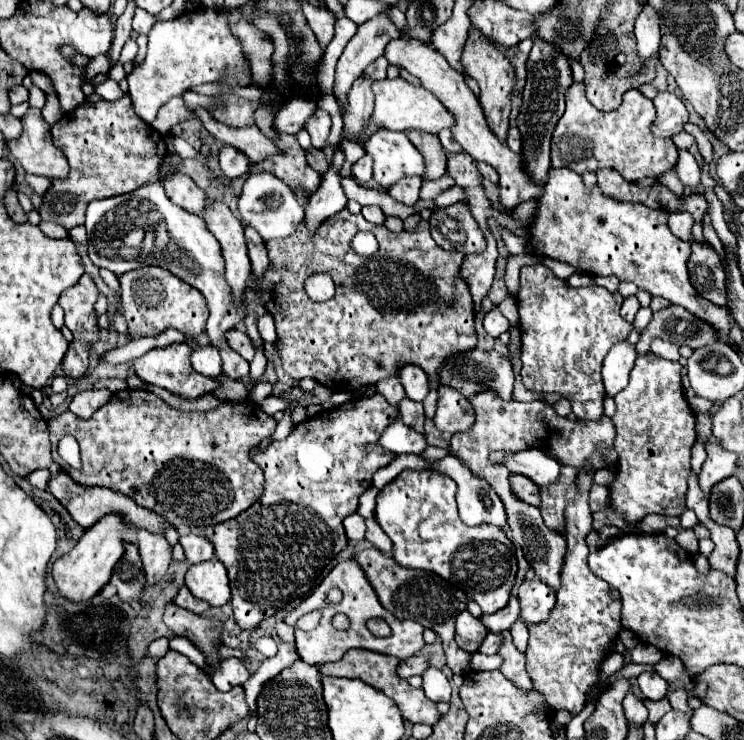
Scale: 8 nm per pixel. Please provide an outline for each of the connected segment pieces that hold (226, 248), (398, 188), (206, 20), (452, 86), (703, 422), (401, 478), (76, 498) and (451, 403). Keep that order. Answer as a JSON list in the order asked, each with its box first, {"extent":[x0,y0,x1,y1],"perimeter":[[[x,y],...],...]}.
[{"extent":[203,202,251,300],"perimeter":[[[213,202],[203,216],[207,230],[219,240],[225,258],[225,280],[233,288],[235,300],[241,300],[245,282],[251,274],[251,262],[247,256],[247,244],[243,236],[243,224],[233,216],[227,204]]]},{"extent":[387,176,421,206],"perimeter":[[[405,176],[397,184],[393,184],[393,188],[389,188],[387,194],[405,206],[413,206],[419,200],[419,188],[421,188],[419,176]]]},{"extent":[127,8,251,124],"perimeter":[[[195,8],[173,20],[157,22],[149,32],[149,52],[141,66],[127,76],[129,96],[141,120],[151,124],[157,110],[173,96],[205,82],[219,82],[223,74],[239,76],[241,86],[251,82],[251,62],[241,40],[231,32],[223,8]]]},{"extent":[385,38,543,214],"perimeter":[[[399,38],[399,40],[391,40],[387,50],[385,50],[385,58],[393,64],[393,66],[403,66],[409,74],[417,76],[421,80],[421,84],[431,90],[441,104],[445,104],[445,108],[449,112],[453,112],[455,116],[455,126],[451,128],[453,138],[463,146],[463,150],[473,156],[479,162],[485,162],[489,166],[493,166],[497,170],[497,174],[501,176],[499,180],[499,194],[501,194],[501,204],[507,206],[507,214],[511,210],[525,202],[525,200],[539,200],[543,196],[543,186],[533,184],[529,180],[529,176],[525,176],[525,170],[521,168],[521,154],[515,154],[513,150],[509,150],[509,146],[501,140],[497,140],[497,136],[493,136],[493,132],[489,132],[483,108],[479,98],[469,90],[469,86],[465,84],[465,78],[461,72],[457,72],[455,68],[449,66],[449,62],[433,48],[429,48],[427,44],[419,42],[419,40],[407,40],[407,38]]]},{"extent":[697,414,711,442],"perimeter":[[[697,414],[697,436],[699,440],[707,442],[707,436],[711,436],[711,414]]]},{"extent":[375,470,517,614],"perimeter":[[[403,470],[377,496],[375,520],[393,542],[393,558],[405,568],[435,572],[471,596],[485,614],[509,602],[517,560],[511,540],[493,524],[467,526],[457,514],[455,482],[437,472]]]},{"extent":[47,472,169,532],"perimeter":[[[59,472],[55,478],[51,478],[49,488],[47,488],[71,514],[71,518],[83,526],[85,530],[91,528],[93,524],[97,524],[103,516],[107,514],[121,514],[121,518],[125,520],[125,524],[131,524],[135,528],[145,528],[149,532],[163,532],[169,528],[169,522],[165,518],[161,518],[155,512],[149,512],[145,508],[141,508],[133,498],[121,494],[121,492],[113,492],[109,488],[99,488],[99,486],[81,486],[77,484],[73,478],[69,478],[65,472]]]},{"extent":[435,386,473,432],"perimeter":[[[439,386],[439,400],[437,400],[437,414],[435,414],[435,428],[441,432],[463,432],[473,424],[473,406],[465,396],[449,386]]]}]

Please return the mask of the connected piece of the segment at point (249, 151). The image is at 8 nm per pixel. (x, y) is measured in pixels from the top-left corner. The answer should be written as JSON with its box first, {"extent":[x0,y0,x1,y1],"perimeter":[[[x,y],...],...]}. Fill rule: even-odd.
{"extent":[195,110,283,162],"perimeter":[[[195,110],[195,114],[201,118],[203,126],[209,130],[209,134],[225,144],[235,146],[237,150],[245,152],[249,160],[253,162],[261,162],[267,156],[273,154],[281,154],[283,150],[279,150],[279,146],[275,142],[271,142],[267,136],[263,136],[259,132],[257,126],[245,126],[245,128],[231,128],[227,124],[221,124],[217,120],[213,120],[213,116],[205,110]]]}

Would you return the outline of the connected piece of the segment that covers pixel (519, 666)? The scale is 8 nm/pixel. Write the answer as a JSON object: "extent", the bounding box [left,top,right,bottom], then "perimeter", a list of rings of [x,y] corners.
{"extent":[499,632,533,690],"perimeter":[[[503,632],[503,640],[505,640],[505,644],[501,644],[501,648],[499,648],[499,654],[505,658],[505,662],[503,662],[503,666],[501,666],[501,672],[503,672],[509,680],[513,680],[519,688],[523,688],[523,690],[533,688],[531,678],[529,678],[529,674],[527,674],[527,670],[525,670],[525,658],[523,658],[523,654],[515,648],[515,644],[513,644],[513,640],[511,640],[511,634],[509,634],[509,632]]]}

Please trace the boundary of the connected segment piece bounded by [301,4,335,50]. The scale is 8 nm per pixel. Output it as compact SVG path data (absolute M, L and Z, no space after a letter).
M325 4L319 7L301 7L302 12L309 24L309 28L313 30L313 34L317 36L317 42L321 44L321 50L327 48L327 44L333 38L333 16L329 14L329 10L325 8Z

